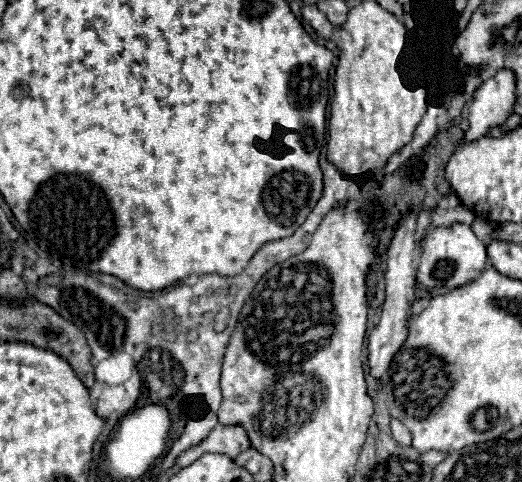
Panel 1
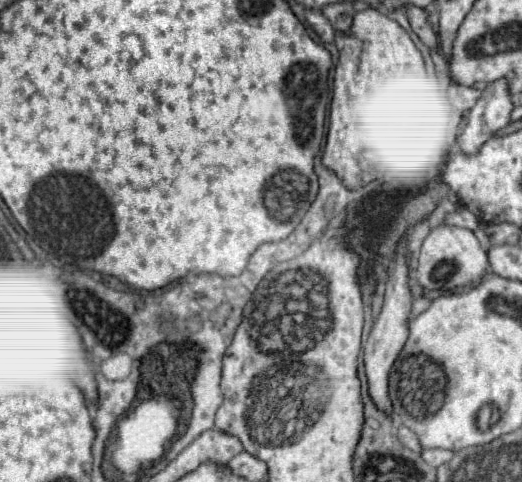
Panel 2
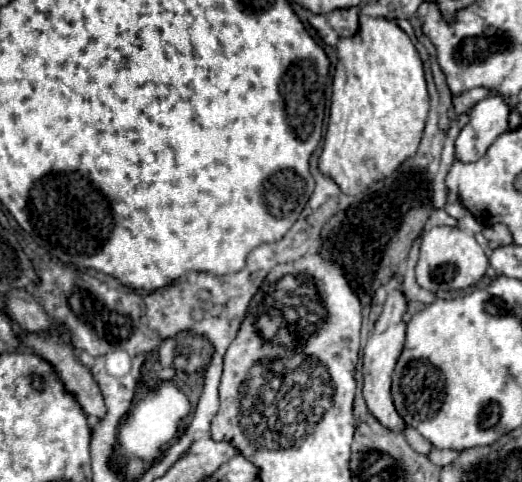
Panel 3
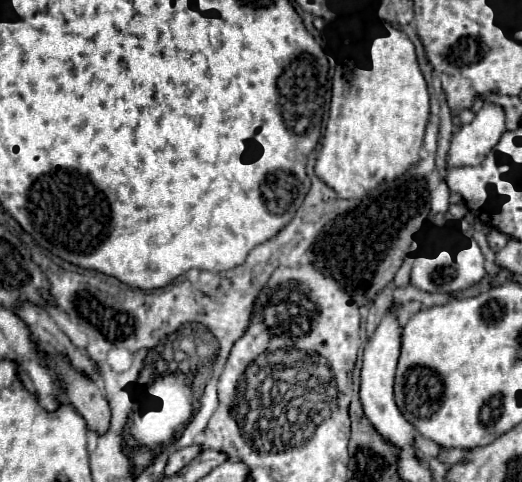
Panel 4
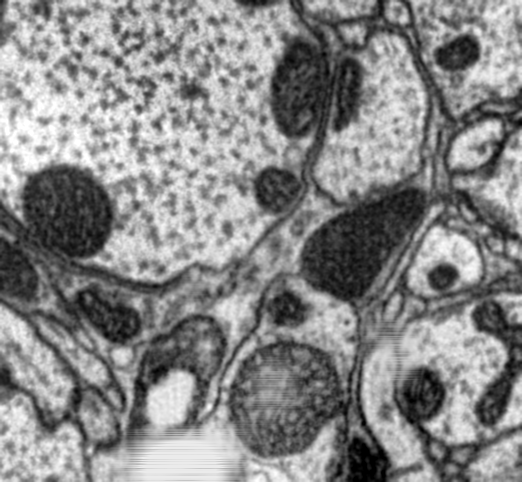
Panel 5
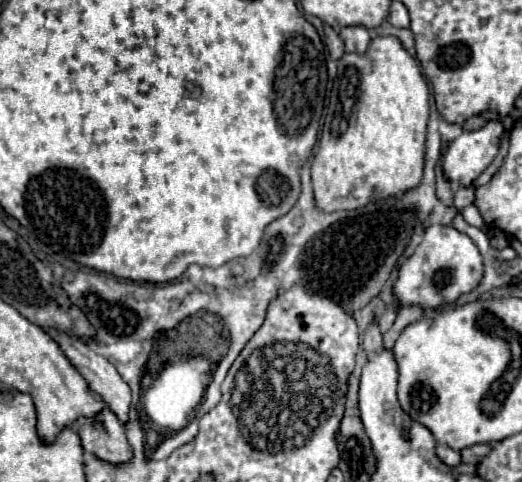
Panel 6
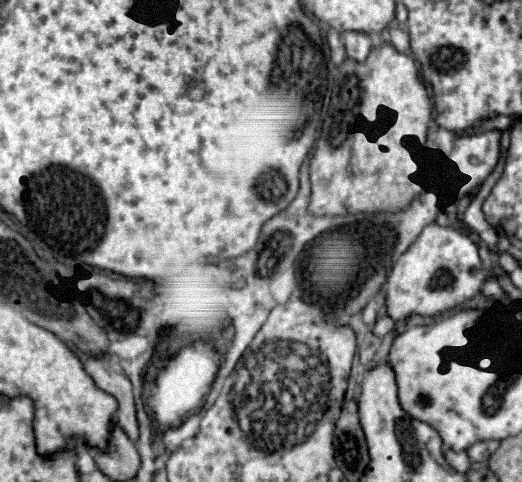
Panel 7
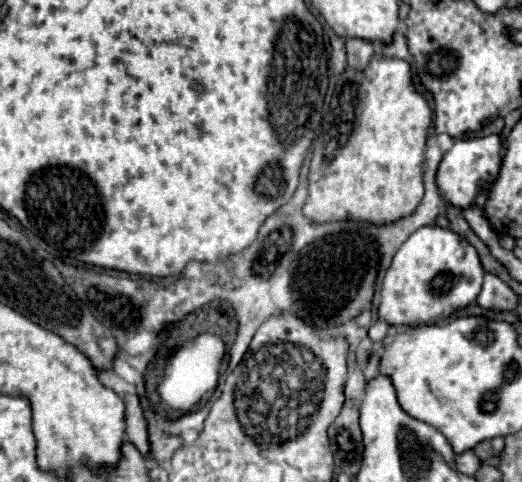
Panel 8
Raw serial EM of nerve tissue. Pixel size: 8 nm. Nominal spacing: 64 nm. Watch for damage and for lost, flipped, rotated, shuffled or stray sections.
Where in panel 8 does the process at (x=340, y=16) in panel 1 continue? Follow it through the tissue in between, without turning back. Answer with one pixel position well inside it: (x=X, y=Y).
(x=360, y=52)

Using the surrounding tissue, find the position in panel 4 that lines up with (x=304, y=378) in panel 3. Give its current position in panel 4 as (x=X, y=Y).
(x=304, y=378)

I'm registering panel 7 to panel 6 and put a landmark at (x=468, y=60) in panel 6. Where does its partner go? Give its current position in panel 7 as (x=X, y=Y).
(x=468, y=60)

